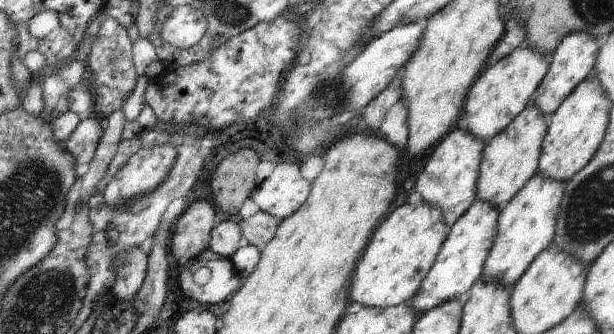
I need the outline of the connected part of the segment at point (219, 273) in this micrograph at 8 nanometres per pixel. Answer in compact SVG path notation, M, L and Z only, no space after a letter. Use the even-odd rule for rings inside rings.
M210 249L194 260L179 264L178 282L181 292L201 304L226 302L226 298L236 288L236 293L240 290L238 285L241 280L231 258L219 256ZM199 267L206 267L211 274L209 281L200 286L194 278L194 272Z

